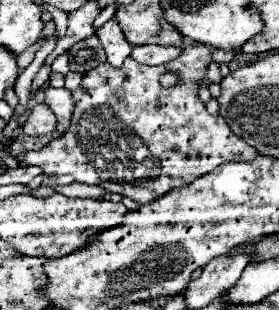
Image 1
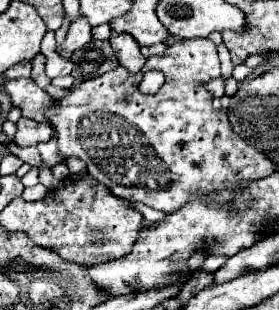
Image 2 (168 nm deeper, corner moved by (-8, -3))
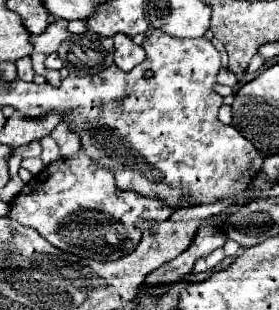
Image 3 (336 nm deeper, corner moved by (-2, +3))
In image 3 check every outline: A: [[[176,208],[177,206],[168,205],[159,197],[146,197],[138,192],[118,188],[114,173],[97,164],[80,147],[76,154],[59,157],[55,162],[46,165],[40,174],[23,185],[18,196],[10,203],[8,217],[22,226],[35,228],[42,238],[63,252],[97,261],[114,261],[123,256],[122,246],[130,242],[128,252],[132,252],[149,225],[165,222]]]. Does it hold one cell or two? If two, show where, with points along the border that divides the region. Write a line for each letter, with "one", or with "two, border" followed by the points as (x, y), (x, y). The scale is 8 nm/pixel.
A: one

